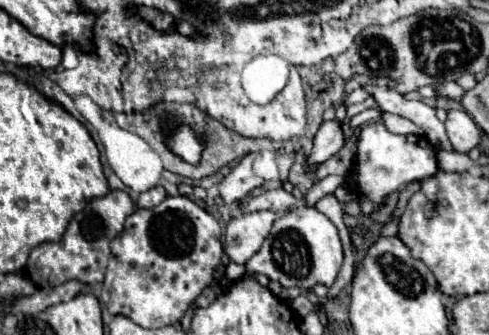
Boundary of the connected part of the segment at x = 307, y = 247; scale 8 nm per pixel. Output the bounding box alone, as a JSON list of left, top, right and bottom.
[246,207,344,289]

